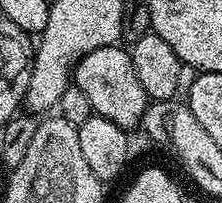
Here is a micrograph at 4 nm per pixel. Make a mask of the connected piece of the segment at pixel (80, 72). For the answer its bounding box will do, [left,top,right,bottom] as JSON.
[72,45,151,132]

